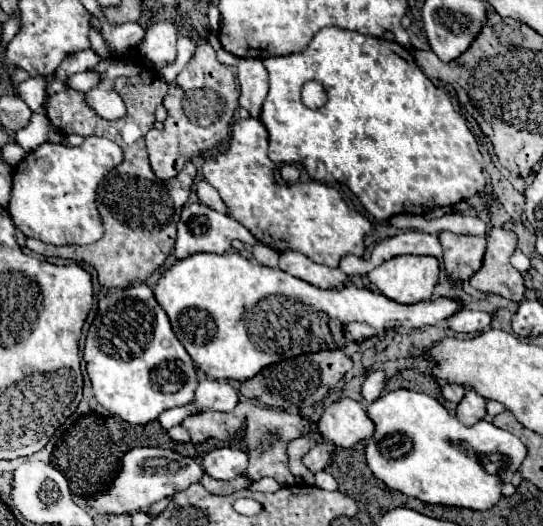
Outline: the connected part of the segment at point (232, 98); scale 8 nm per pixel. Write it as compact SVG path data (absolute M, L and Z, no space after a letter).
M188 27L188 35L196 41L196 51L178 77L169 84L164 103L168 113L164 129L150 129L146 135L150 165L158 179L172 179L194 157L216 151L228 139L234 113L240 107L232 69L216 59L216 51L206 41L206 35L194 31L192 27Z

